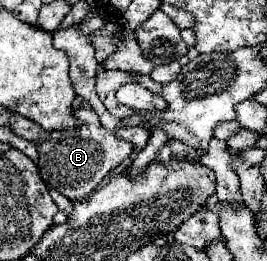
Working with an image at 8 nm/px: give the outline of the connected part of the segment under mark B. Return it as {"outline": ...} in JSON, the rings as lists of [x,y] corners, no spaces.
{"outline":[[[79,108],[75,112],[75,118],[79,120],[77,128],[51,132],[45,142],[37,144],[37,166],[43,182],[49,188],[57,188],[69,200],[85,198],[87,194],[97,190],[103,178],[133,152],[133,146],[129,142],[115,138],[111,130],[99,124],[99,118],[91,108]]]}

